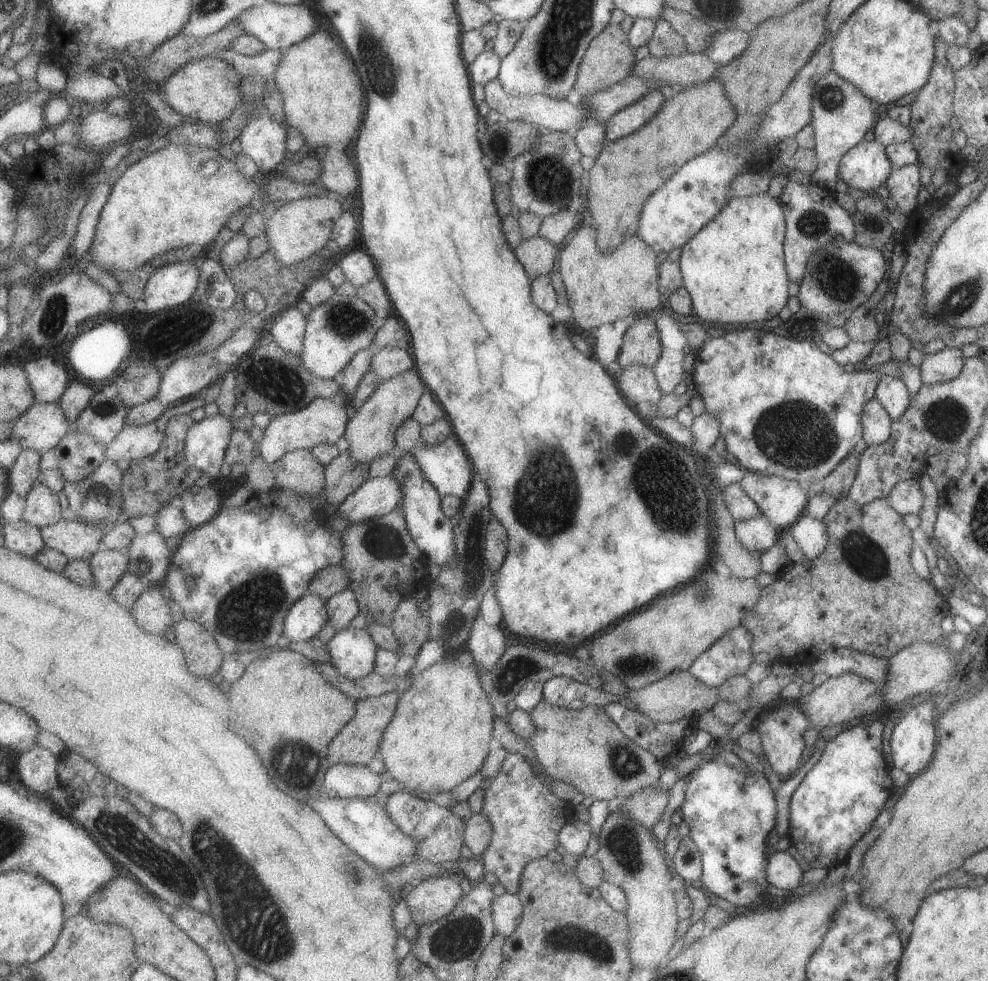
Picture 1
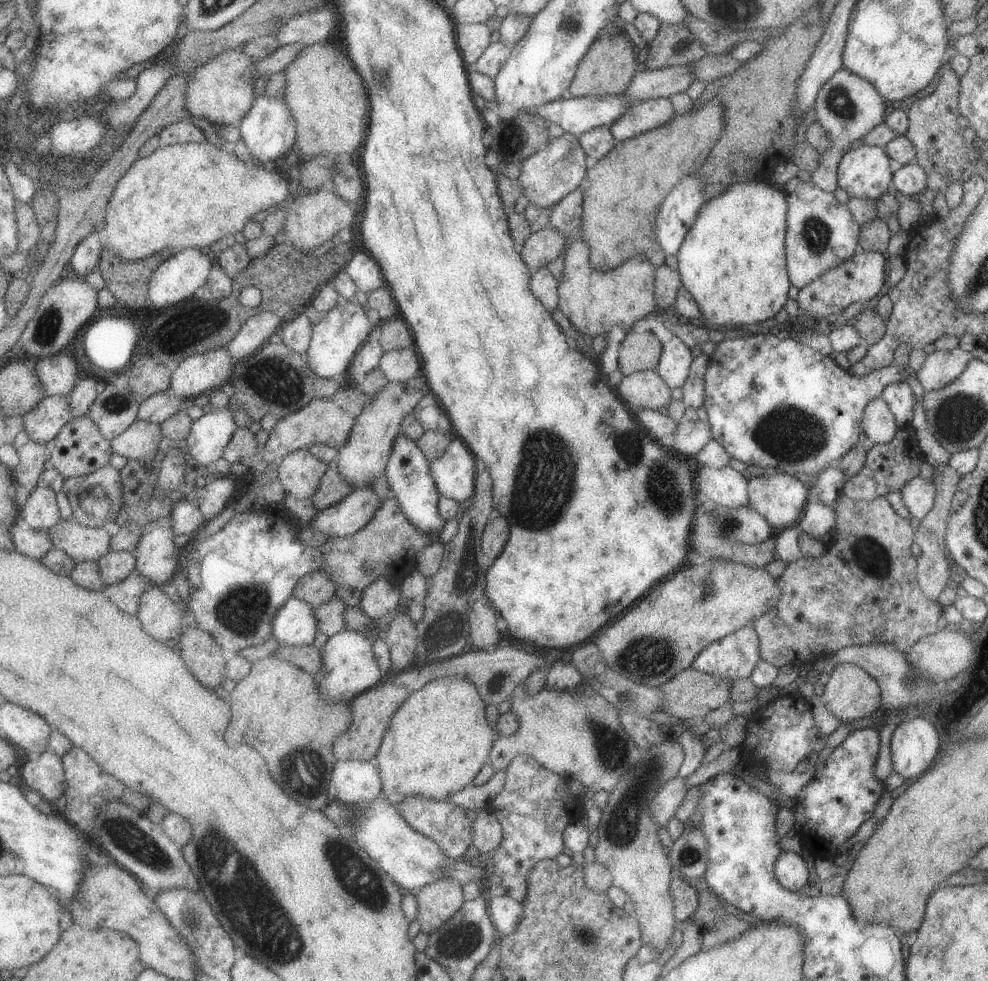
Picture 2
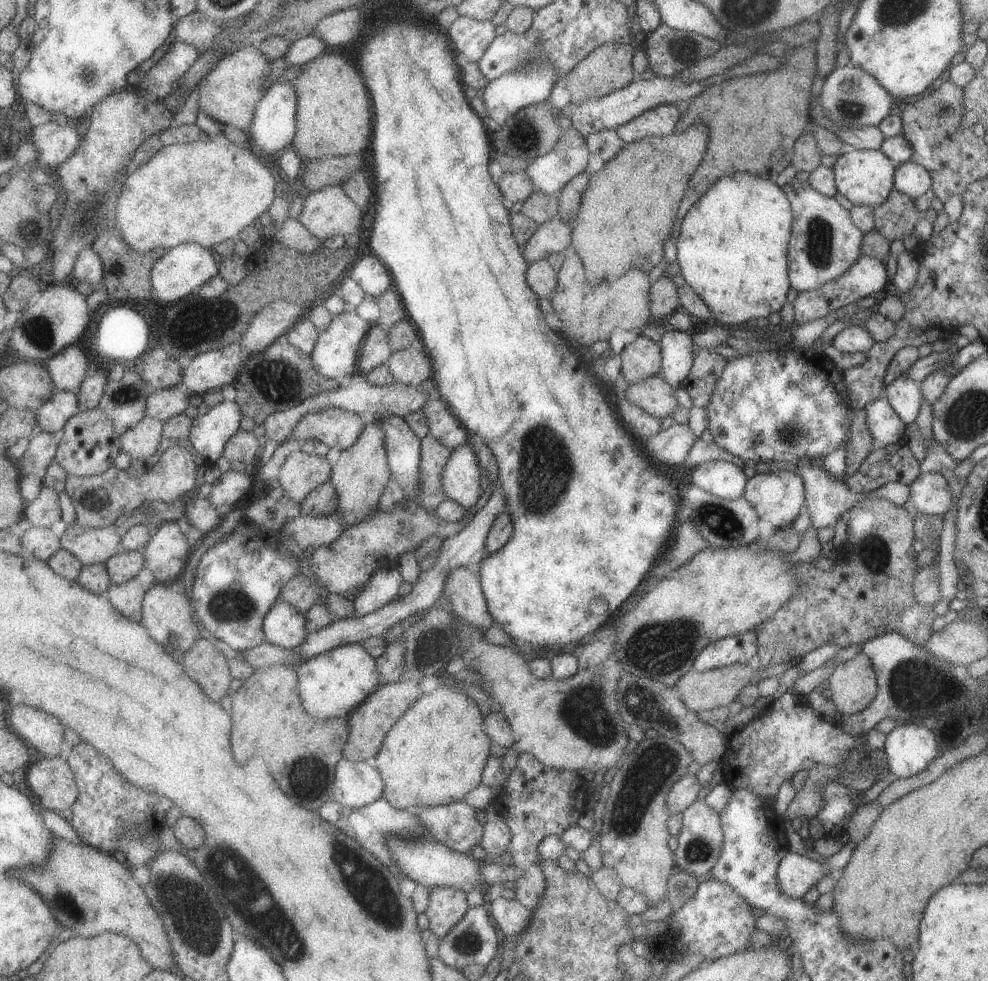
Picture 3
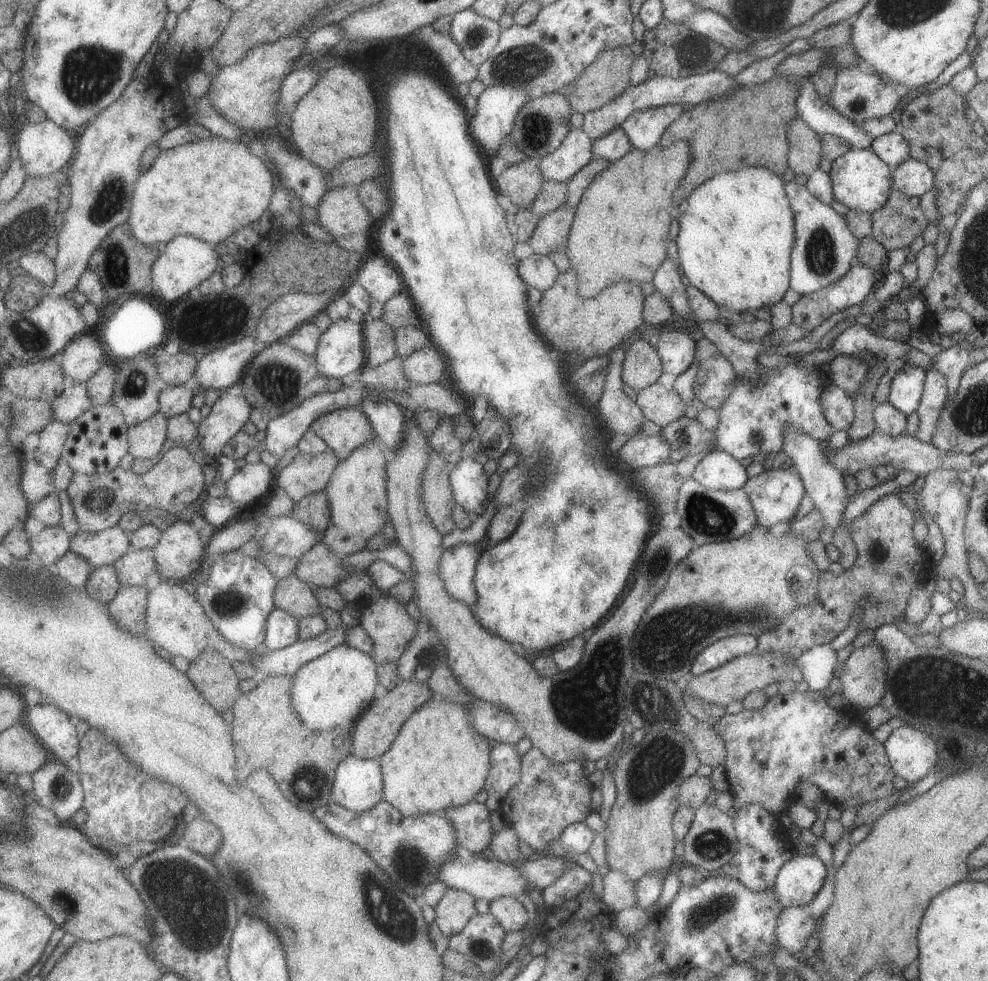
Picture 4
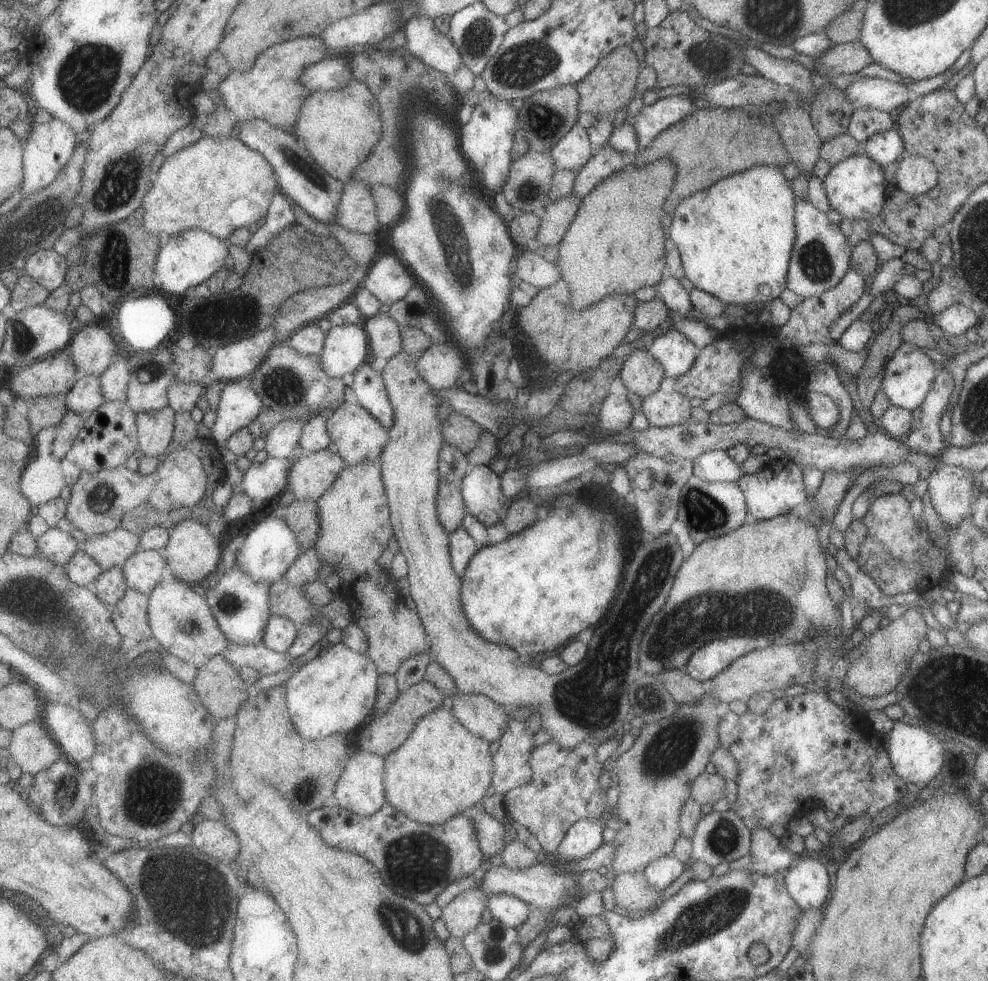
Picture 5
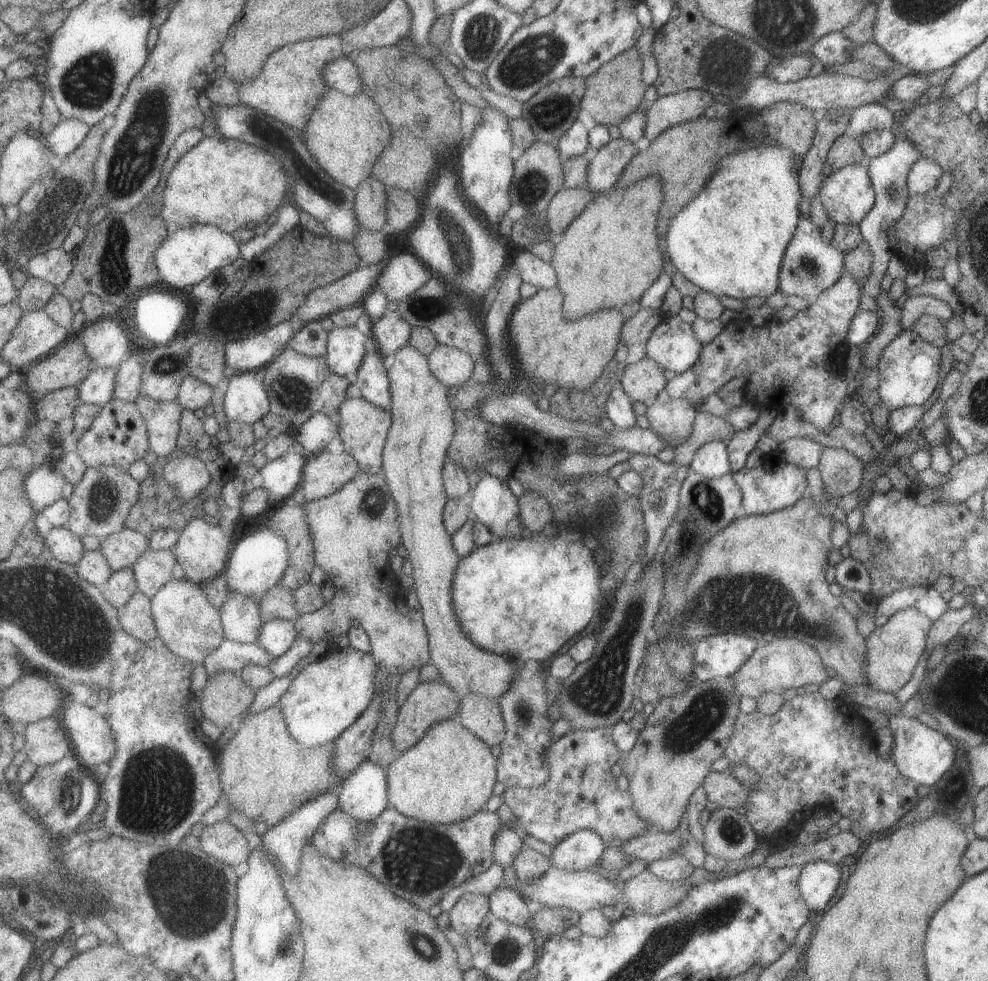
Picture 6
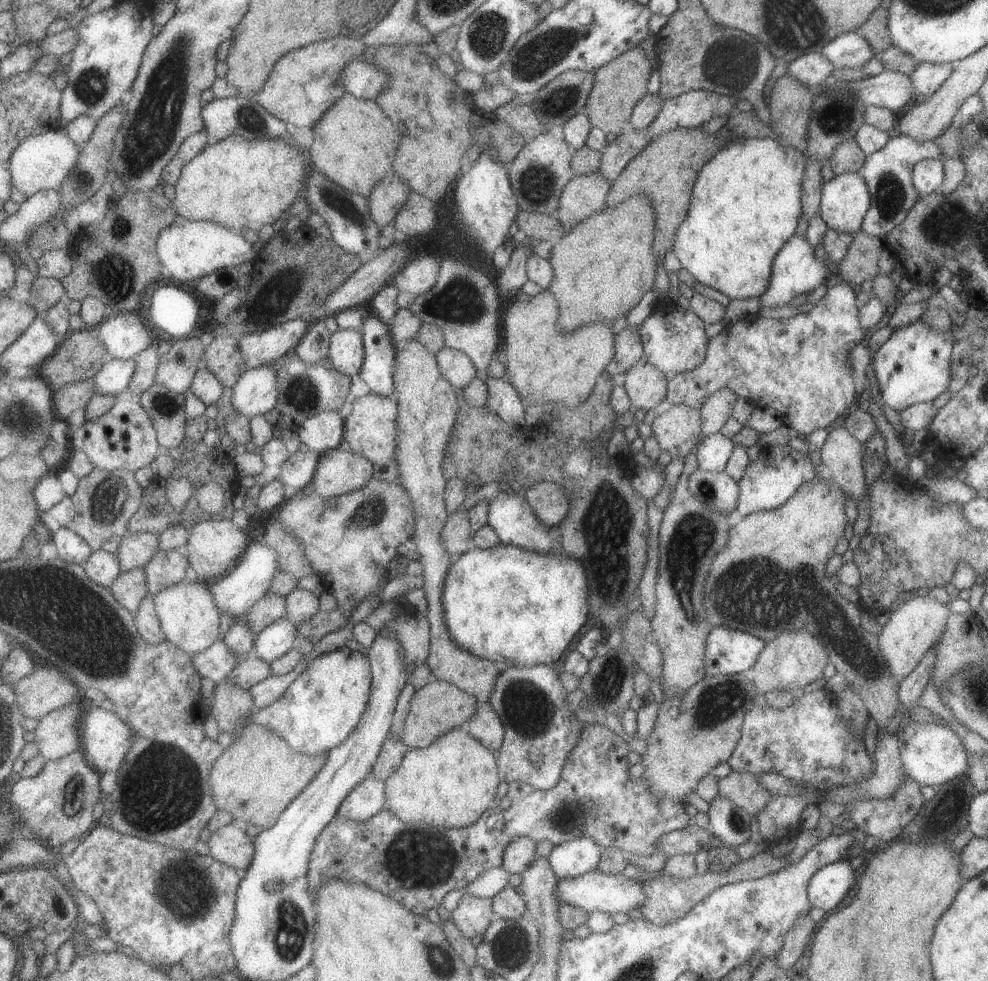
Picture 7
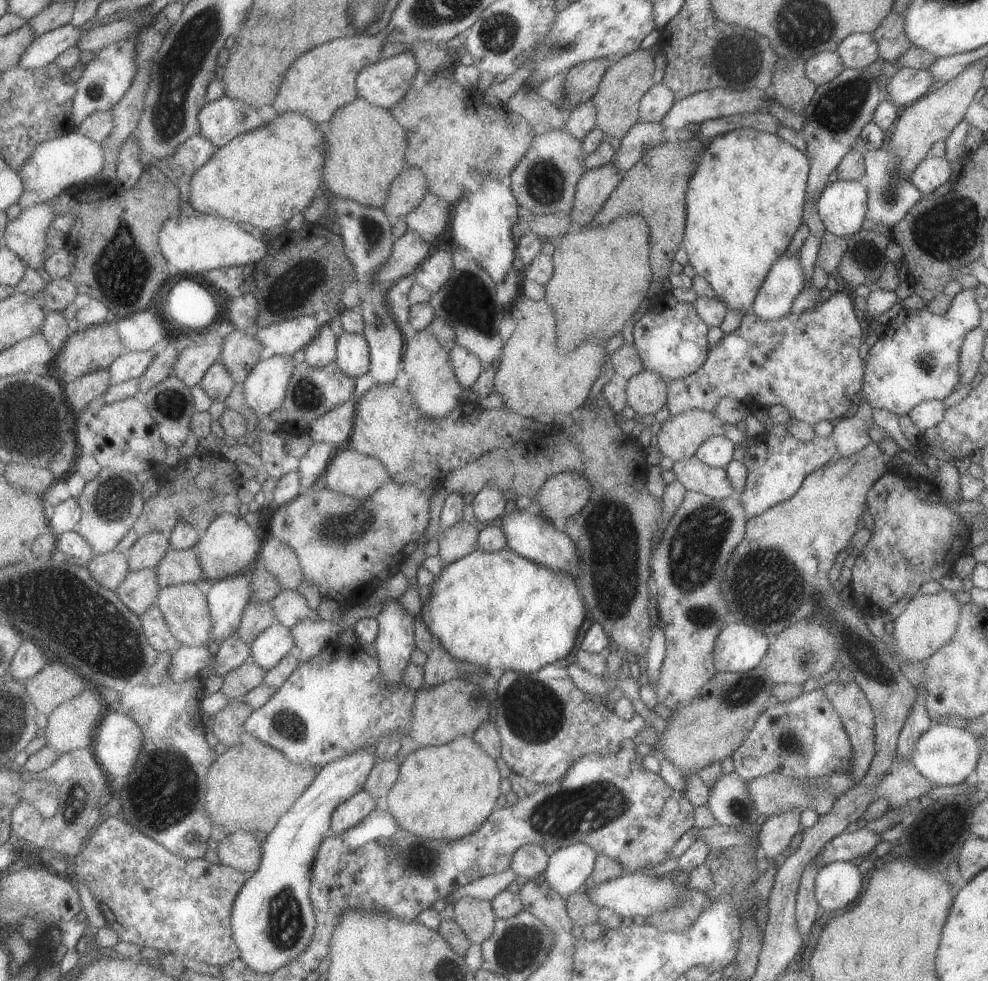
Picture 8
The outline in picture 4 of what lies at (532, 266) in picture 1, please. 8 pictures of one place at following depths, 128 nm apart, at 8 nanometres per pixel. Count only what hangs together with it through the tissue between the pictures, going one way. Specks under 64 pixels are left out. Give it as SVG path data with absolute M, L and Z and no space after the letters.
M565 204L540 219L527 243L537 255L547 255L551 252L566 253L573 220L575 220L575 209Z

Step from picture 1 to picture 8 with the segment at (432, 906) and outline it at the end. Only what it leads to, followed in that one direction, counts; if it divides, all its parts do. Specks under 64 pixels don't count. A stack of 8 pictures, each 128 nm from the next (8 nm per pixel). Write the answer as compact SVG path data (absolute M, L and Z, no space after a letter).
M463 897L454 906L456 921L474 944L483 944L494 935L498 916L492 901Z

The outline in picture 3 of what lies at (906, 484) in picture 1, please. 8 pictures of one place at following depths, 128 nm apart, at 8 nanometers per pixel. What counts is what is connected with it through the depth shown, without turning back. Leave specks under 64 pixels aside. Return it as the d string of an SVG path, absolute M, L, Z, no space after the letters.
M941 473L919 474L908 484L908 489L908 496L919 513L935 515L942 520L949 510L956 510L957 498L954 503Z

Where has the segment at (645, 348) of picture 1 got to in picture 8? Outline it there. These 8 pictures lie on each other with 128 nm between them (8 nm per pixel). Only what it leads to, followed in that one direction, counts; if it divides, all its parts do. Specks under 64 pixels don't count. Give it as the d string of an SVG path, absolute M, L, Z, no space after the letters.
M641 370L637 375L630 376L626 380L624 391L626 392L626 404L631 407L635 417L644 417L647 414L655 414L657 410L666 404L667 382L654 372Z

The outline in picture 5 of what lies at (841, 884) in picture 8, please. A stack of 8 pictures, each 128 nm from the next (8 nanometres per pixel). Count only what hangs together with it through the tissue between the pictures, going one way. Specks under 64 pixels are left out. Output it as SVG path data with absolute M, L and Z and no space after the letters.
M799 857L784 875L786 889L802 911L819 909L829 893L829 874L818 860Z

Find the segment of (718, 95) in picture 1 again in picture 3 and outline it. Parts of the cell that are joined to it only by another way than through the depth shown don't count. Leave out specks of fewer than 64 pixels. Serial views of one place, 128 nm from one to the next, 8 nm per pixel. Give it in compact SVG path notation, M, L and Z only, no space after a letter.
M698 123L680 133L673 132L664 137L646 137L633 143L625 143L610 161L603 163L599 172L591 174L581 196L579 216L574 220L571 246L581 256L585 266L584 277L592 287L617 279L630 268L639 268L641 272L648 273L661 262L663 242L671 234L677 204L686 188L687 179L703 158L707 137L708 129Z

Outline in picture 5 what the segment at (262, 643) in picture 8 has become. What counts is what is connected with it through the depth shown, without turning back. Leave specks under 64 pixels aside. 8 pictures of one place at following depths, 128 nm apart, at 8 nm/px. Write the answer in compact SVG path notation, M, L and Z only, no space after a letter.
M271 615L267 623L264 644L271 650L287 653L298 639L298 625L283 615Z

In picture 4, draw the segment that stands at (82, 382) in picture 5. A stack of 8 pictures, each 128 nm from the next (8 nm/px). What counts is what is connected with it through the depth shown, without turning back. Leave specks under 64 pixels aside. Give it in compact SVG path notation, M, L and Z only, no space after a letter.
M68 383L63 394L53 403L55 420L73 423L94 404L87 383Z

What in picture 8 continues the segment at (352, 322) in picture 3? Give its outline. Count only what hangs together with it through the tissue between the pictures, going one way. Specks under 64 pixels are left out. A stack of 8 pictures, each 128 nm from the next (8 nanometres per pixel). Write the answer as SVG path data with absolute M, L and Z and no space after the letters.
M344 331L338 340L338 353L335 362L344 373L355 378L369 373L372 367L372 354L366 336Z

